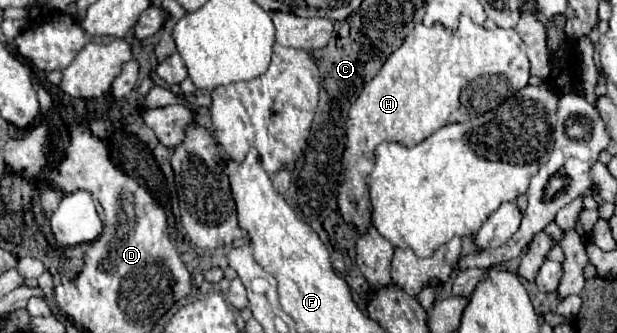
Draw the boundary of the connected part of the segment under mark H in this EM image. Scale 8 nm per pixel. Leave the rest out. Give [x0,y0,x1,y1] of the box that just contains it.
[338,16,528,232]

